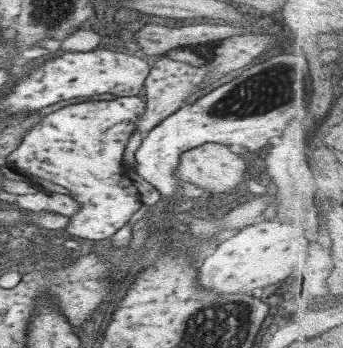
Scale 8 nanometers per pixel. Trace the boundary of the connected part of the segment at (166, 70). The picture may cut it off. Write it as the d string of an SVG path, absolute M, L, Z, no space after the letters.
M163 54L161 59L156 60L152 67L150 66L148 76L146 76L143 82L145 88L143 95L146 98L145 109L138 120L134 121L134 134L138 132L140 136L146 136L146 133L162 119L178 110L178 106L184 104L183 102L186 97L199 90L196 89L196 86L204 80L204 76L206 76L209 70L208 60L204 60L203 64L186 64L182 61L170 60L168 56Z

